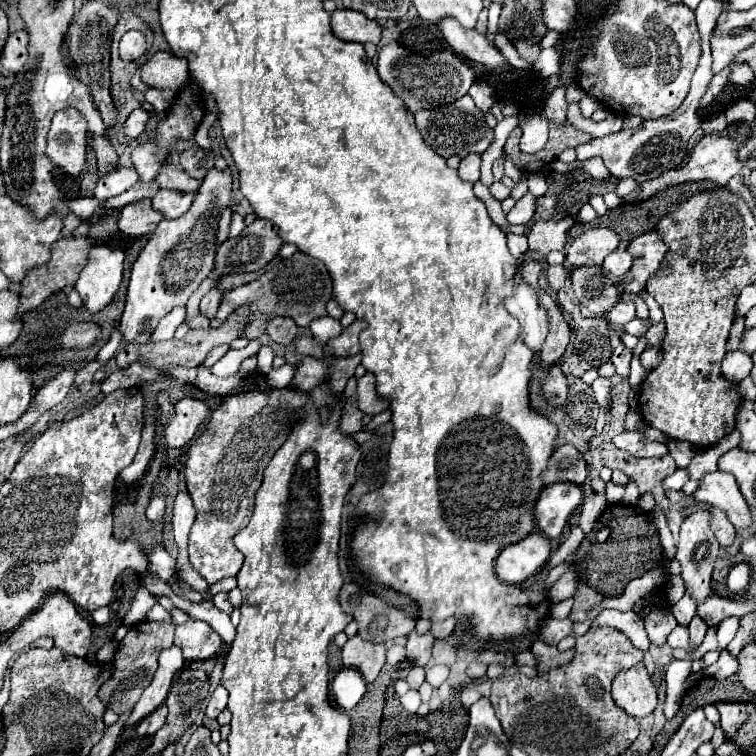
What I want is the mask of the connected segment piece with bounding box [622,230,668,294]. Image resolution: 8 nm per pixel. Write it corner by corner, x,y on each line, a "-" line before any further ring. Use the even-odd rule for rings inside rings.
652,230
652,232
646,232
644,236
634,238
628,244
628,252
634,258
634,264
630,268
632,278
622,278
622,286
626,288
626,292
638,294
644,288
646,280
658,270
660,262
668,254
668,246
664,244
660,232

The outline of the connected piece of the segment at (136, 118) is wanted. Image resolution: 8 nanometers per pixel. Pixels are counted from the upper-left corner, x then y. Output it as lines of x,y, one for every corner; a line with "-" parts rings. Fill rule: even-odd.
142,106
136,108
130,114
130,118
126,120
126,124
124,124
124,134
130,136
130,138
138,138
144,132
144,128
146,128
148,118
150,118
150,112
146,108
142,108

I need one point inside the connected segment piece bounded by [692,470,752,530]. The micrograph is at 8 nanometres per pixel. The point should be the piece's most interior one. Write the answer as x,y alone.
719,489

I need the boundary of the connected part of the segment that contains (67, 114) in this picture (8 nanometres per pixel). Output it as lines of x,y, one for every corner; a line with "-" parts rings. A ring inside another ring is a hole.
76,108
56,112
48,132
46,154
70,176
78,176
82,172
86,162
86,120

